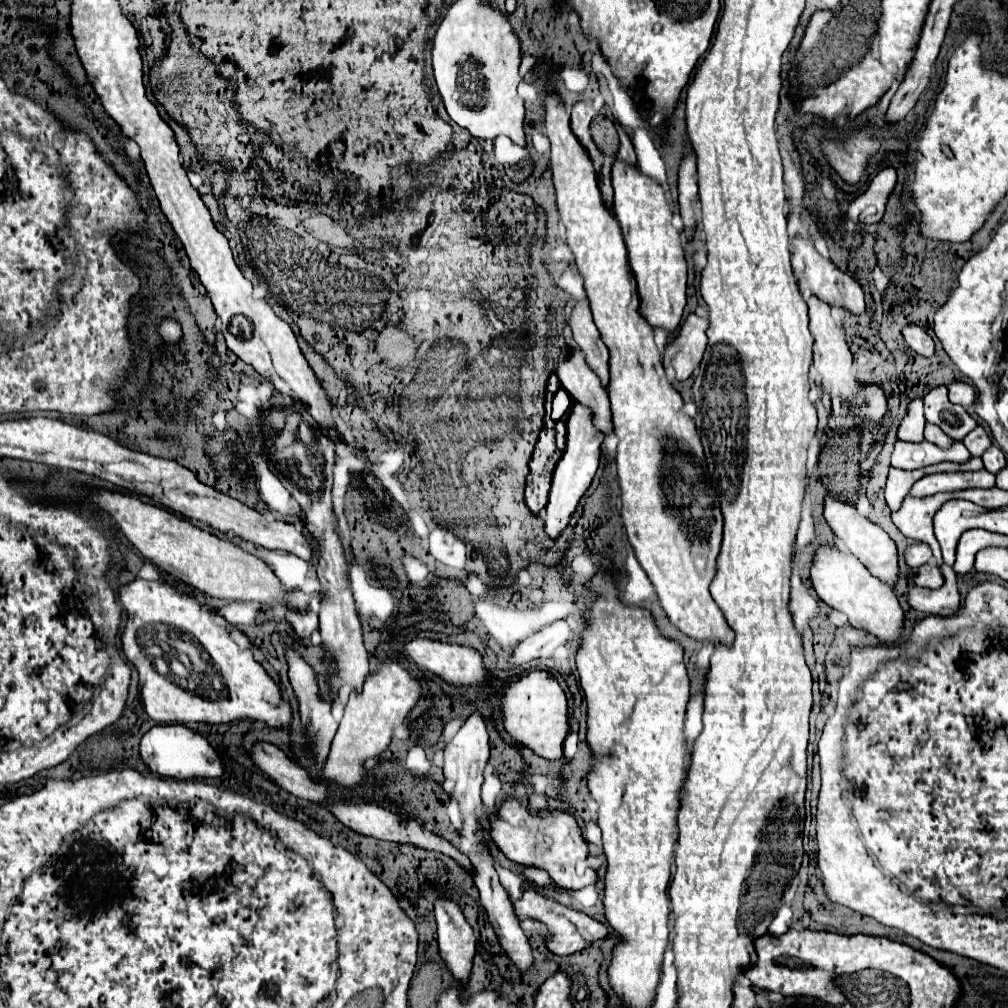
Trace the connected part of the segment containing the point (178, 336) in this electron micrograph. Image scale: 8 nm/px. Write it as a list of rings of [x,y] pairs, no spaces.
[[[162,318],[156,326],[160,338],[168,344],[168,346],[178,346],[178,342],[182,342],[182,326],[178,320],[174,318]]]

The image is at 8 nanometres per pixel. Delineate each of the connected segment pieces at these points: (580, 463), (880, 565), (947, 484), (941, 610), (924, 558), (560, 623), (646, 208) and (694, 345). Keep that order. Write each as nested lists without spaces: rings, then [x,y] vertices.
[[[574,404],[572,414],[568,416],[568,434],[566,434],[566,450],[564,456],[560,458],[560,462],[556,464],[554,476],[552,476],[552,488],[550,488],[550,500],[546,504],[546,534],[550,538],[556,538],[566,526],[568,520],[572,516],[572,512],[576,510],[576,504],[580,500],[580,496],[586,492],[586,488],[590,486],[598,464],[600,464],[600,444],[604,440],[604,434],[598,432],[592,426],[590,420],[590,410]]]
[[[826,496],[824,500],[824,518],[830,524],[830,528],[834,530],[834,534],[844,542],[844,546],[870,570],[872,576],[884,580],[888,586],[896,586],[898,578],[900,578],[900,566],[898,566],[898,550],[896,544],[892,542],[892,538],[878,528],[876,524],[872,524],[870,520],[862,518],[854,506],[840,502],[838,498]]]
[[[988,470],[980,472],[948,472],[948,474],[930,474],[920,478],[912,490],[910,496],[932,496],[938,492],[956,492],[956,490],[968,490],[968,488],[994,488],[996,476],[988,474]]]
[[[942,566],[946,574],[946,582],[942,588],[918,588],[914,586],[908,594],[908,602],[914,610],[924,614],[938,614],[938,616],[952,616],[960,610],[960,592],[956,584],[956,572],[948,566]]]
[[[912,544],[912,546],[908,546],[904,558],[906,558],[906,564],[908,566],[918,568],[922,564],[932,562],[932,550],[930,550],[928,544]]]
[[[566,618],[556,620],[554,624],[538,630],[536,634],[532,634],[524,642],[520,642],[520,646],[514,650],[510,668],[518,668],[536,658],[548,658],[556,648],[564,646],[570,640],[570,636],[572,636],[572,630],[568,626]]]
[[[614,162],[612,168],[614,186],[614,214],[622,228],[624,244],[628,250],[628,264],[636,278],[636,290],[640,298],[640,316],[654,328],[664,328],[666,334],[674,334],[680,326],[686,306],[686,260],[680,242],[680,232],[672,226],[672,212],[664,198],[664,190],[658,182],[644,176],[638,168]]]
[[[690,314],[676,338],[666,346],[664,366],[674,366],[676,380],[686,380],[692,370],[702,362],[706,350],[706,328],[710,320],[698,314]]]

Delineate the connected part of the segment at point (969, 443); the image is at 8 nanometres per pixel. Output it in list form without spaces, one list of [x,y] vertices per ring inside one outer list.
[[[976,426],[962,442],[964,442],[964,446],[970,450],[972,456],[982,456],[984,450],[992,444],[988,432],[986,432],[982,426]]]

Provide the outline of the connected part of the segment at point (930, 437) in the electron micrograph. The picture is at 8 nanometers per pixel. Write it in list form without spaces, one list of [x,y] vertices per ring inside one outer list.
[[[926,424],[926,432],[924,432],[924,436],[926,436],[928,442],[934,442],[934,444],[940,446],[940,448],[952,446],[952,438],[948,438],[948,436],[946,436],[938,426],[934,426],[934,424]]]

